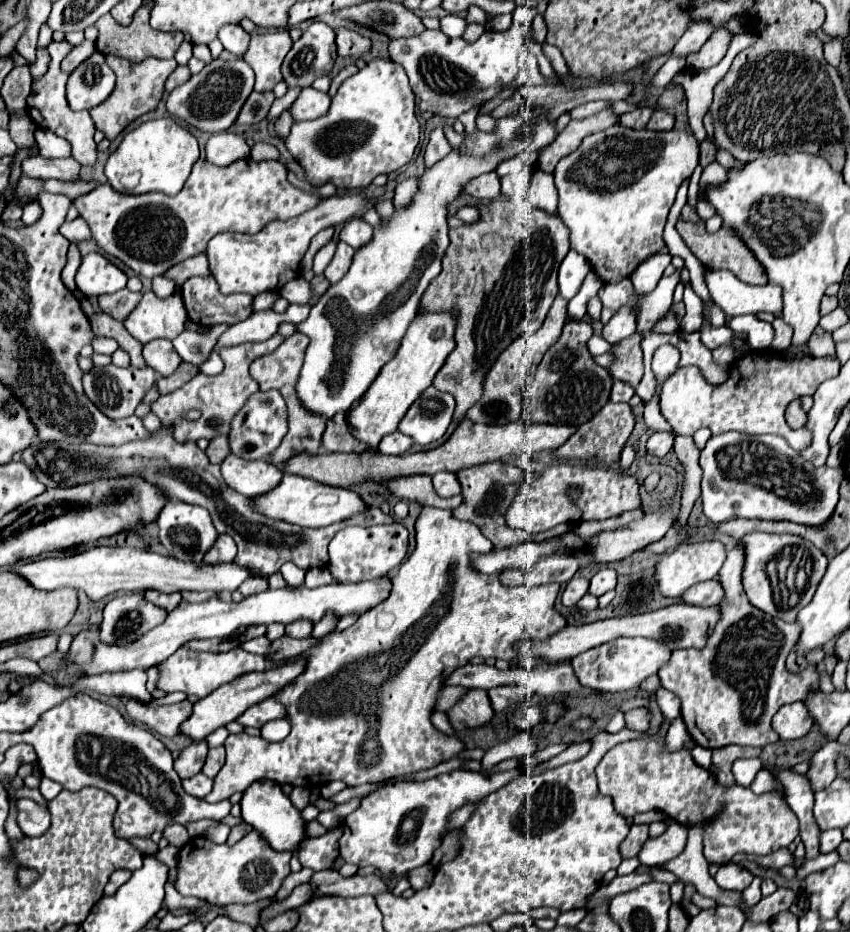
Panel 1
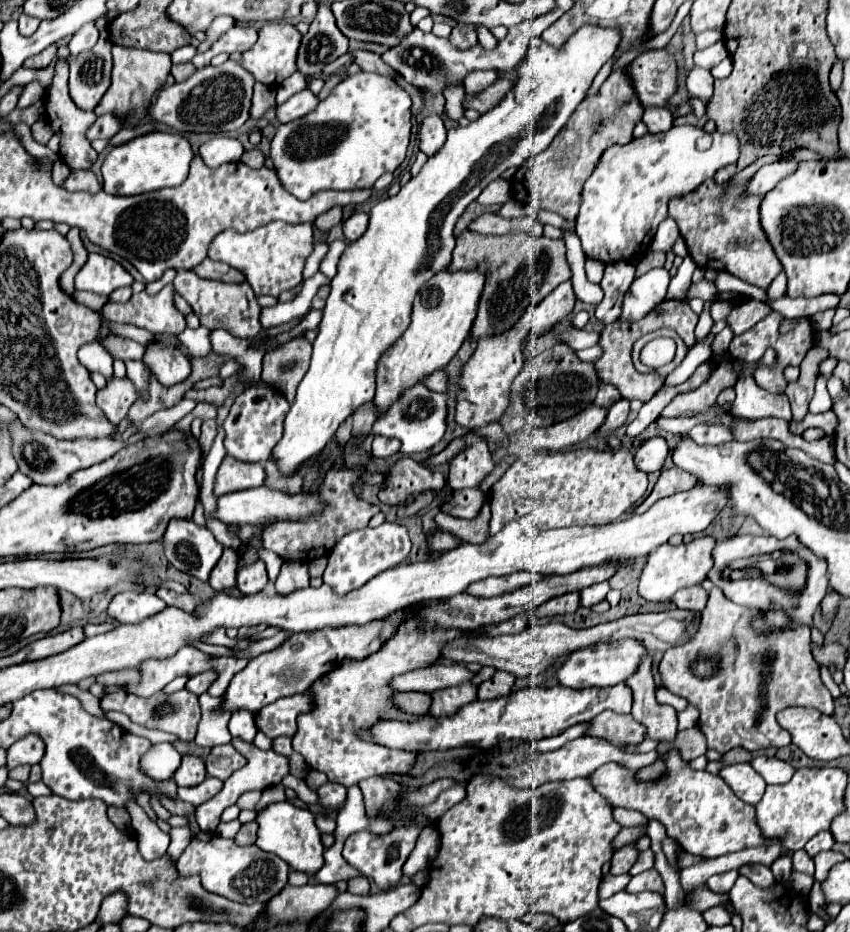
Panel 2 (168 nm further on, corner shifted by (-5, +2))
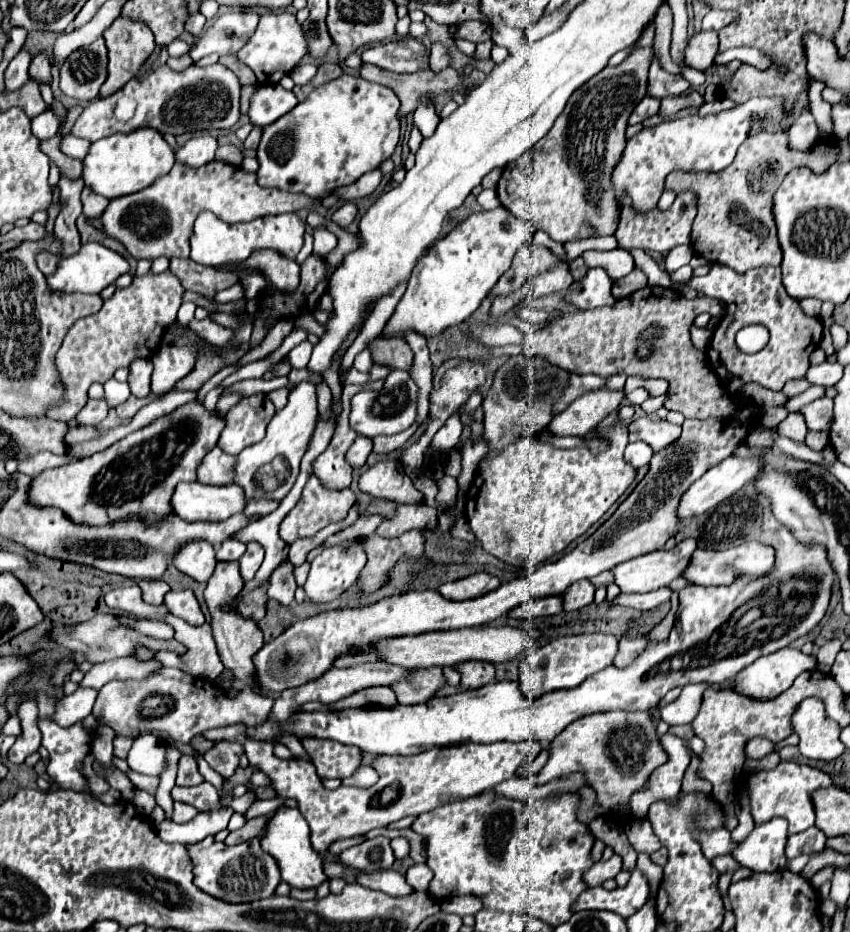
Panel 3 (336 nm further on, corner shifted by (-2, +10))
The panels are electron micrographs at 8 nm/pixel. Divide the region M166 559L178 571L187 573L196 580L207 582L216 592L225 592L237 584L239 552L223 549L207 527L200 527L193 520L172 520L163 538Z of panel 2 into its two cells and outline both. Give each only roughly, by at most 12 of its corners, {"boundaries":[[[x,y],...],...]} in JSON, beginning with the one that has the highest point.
{"boundaries":[[[170,521],[170,565],[203,582],[223,555],[210,529]],[[223,549],[208,584],[225,592],[237,584],[239,552]]]}

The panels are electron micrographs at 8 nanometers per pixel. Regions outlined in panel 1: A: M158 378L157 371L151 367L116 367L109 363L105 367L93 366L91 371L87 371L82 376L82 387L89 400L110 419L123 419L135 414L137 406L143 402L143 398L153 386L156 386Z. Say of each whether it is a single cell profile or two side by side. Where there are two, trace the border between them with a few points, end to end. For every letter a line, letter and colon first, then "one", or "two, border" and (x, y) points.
A: one

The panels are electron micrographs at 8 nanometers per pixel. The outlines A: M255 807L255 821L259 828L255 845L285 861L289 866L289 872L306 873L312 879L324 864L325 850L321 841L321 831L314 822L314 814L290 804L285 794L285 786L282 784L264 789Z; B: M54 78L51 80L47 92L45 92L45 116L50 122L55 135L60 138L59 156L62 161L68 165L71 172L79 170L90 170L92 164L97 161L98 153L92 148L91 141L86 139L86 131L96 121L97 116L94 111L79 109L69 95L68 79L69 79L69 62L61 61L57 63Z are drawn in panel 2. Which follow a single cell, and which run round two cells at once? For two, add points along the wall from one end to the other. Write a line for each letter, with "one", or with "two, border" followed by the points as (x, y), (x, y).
A: two, border (287, 800), (274, 802), (257, 814)
B: one

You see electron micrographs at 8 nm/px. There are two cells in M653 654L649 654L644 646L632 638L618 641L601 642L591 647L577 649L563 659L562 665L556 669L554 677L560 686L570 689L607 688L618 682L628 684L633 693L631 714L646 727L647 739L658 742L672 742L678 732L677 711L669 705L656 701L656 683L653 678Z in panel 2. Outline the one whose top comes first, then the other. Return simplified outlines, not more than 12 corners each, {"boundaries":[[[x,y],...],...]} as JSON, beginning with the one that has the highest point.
{"boundaries":[[[632,638],[577,649],[554,677],[570,689],[607,688],[639,669]],[[653,654],[625,681],[645,738],[672,742],[677,711],[656,701]]]}

